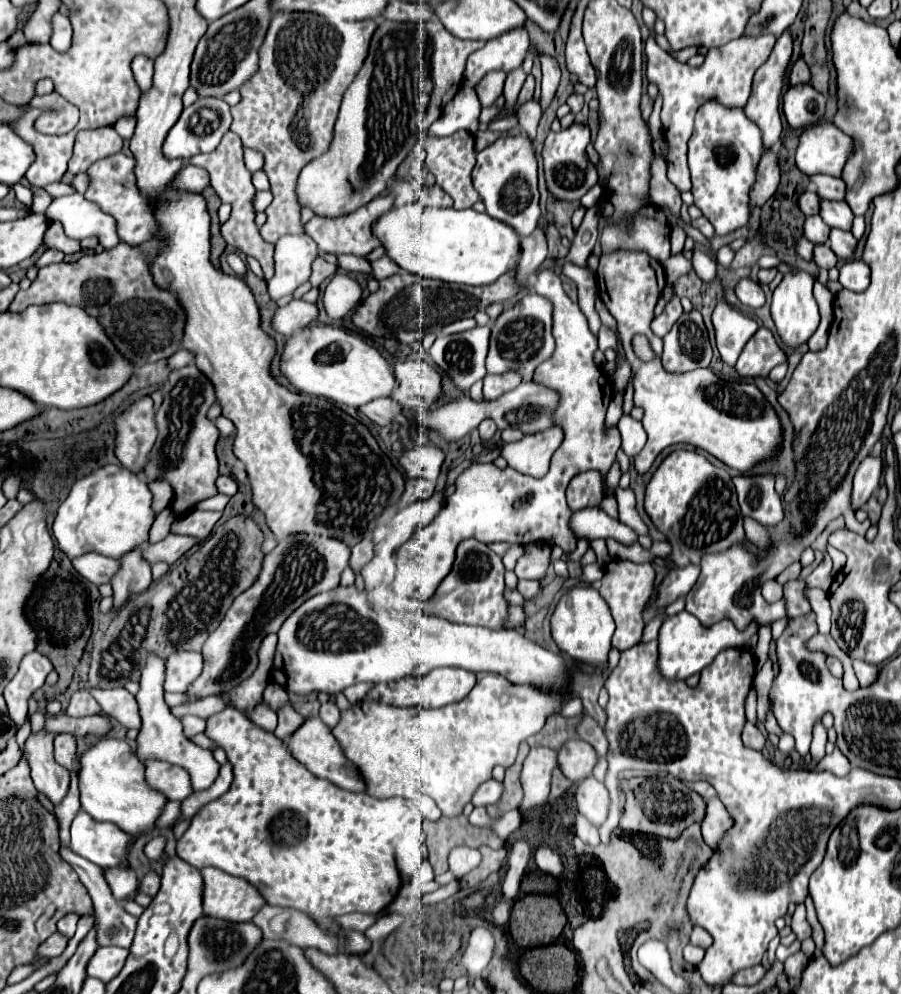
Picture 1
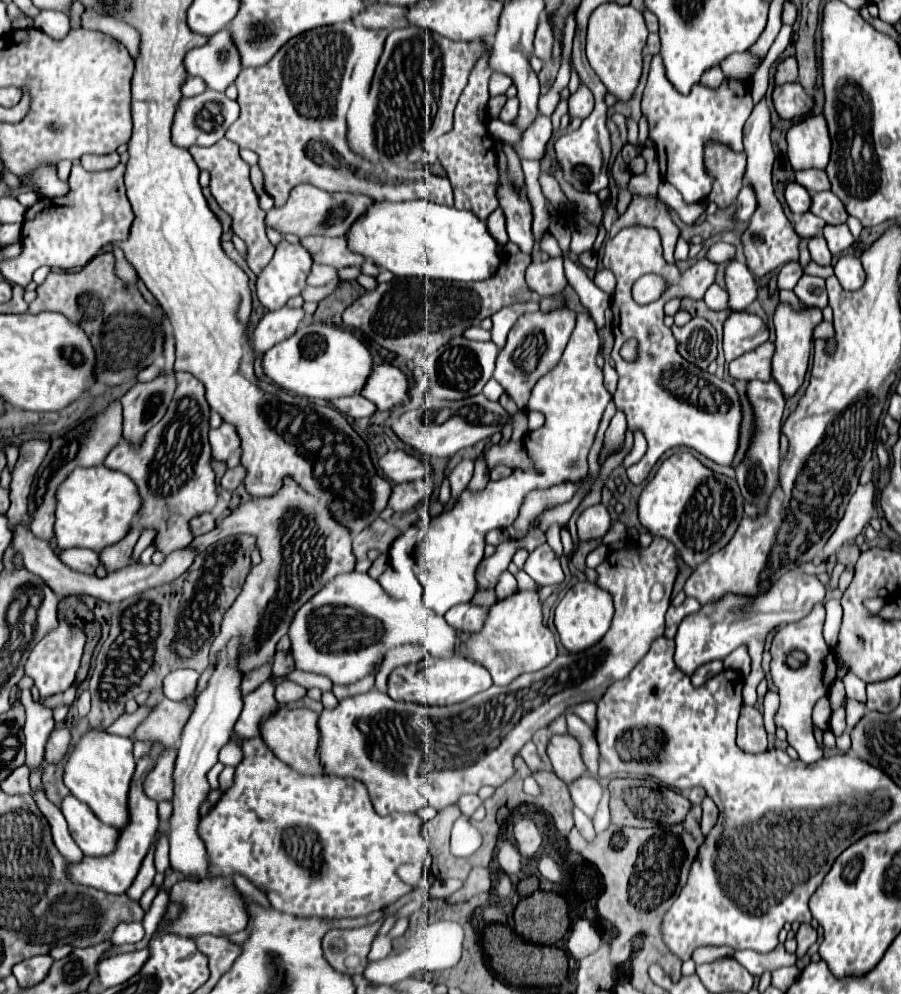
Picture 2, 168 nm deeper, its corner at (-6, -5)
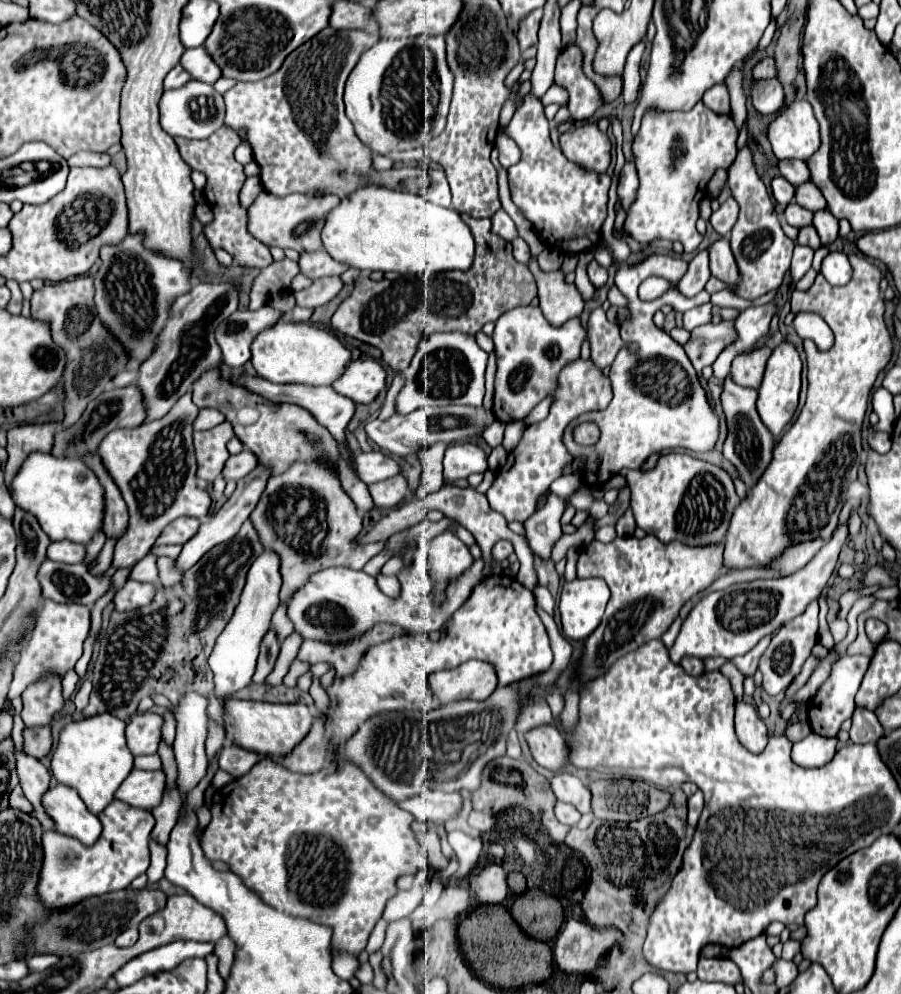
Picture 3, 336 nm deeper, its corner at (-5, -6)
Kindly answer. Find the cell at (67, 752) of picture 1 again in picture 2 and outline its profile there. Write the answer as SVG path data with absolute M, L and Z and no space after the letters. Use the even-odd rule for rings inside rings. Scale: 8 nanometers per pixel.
M56 728L54 734L50 734L50 742L46 744L44 760L50 764L56 764L62 760L68 748L70 748L70 732L66 728Z

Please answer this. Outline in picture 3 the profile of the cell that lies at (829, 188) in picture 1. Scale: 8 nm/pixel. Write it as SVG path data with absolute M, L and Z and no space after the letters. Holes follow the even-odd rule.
M789 159L789 161L779 161L779 173L795 187L811 181L811 175L809 175L809 167L805 161L795 161L795 159Z

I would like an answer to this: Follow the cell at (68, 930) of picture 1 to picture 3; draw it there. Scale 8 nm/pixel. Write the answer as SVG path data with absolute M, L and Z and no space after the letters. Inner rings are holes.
M37 955L37 957L31 957L29 959L29 967L31 967L31 973L35 971L45 971L47 967L51 967L53 963L57 963L57 955Z

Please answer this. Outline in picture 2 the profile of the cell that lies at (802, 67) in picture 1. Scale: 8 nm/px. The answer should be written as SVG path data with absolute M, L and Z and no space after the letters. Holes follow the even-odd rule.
M784 58L778 66L776 66L776 74L774 74L774 82L776 84L784 84L784 82L796 82L798 80L798 66L794 58Z

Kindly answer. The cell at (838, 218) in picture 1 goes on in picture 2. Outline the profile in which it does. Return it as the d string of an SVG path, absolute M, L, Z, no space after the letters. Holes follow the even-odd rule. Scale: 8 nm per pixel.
M830 192L814 194L812 204L810 204L810 212L816 216L822 216L822 220L826 224L844 224L848 218L848 212L846 212L844 204L840 202L840 198Z

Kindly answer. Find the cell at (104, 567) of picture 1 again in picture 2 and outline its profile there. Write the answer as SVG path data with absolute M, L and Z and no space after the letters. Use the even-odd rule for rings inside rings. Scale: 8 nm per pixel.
M74 548L74 550L62 550L60 552L60 560L70 566L76 572L84 572L84 574L94 574L94 570L100 566L98 554L94 550L86 550L86 548Z

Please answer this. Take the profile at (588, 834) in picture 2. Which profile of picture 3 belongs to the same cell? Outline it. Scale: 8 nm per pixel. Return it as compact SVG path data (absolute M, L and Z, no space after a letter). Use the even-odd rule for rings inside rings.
M557 803L555 815L557 815L557 819L561 823L565 823L569 827L575 827L579 823L579 819L581 819L581 813L573 805L567 805L567 803Z

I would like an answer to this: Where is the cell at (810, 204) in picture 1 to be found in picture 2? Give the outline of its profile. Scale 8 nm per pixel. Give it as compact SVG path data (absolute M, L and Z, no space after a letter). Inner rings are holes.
M788 182L786 190L784 190L784 198L786 198L788 208L796 216L800 216L800 214L810 210L810 194L796 182Z

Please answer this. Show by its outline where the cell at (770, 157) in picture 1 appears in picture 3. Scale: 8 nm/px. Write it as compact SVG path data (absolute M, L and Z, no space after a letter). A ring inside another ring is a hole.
M729 197L717 211L711 215L711 225L719 235L729 235L733 225L737 223L739 217L739 205L733 197Z

